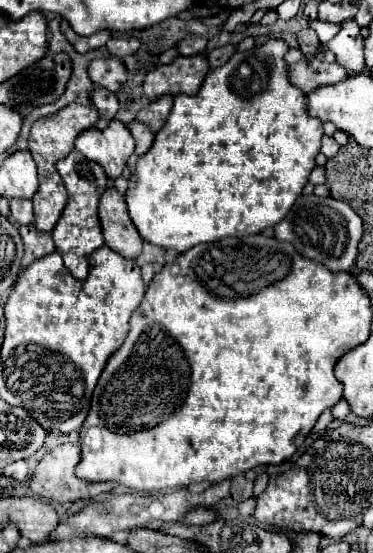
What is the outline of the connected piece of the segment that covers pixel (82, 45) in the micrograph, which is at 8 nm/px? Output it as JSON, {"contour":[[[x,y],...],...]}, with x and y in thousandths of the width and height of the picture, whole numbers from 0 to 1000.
{"contour":[[[166,36],[161,40],[161,54],[172,58],[172,65],[182,69],[182,76],[209,90],[209,94],[236,94],[241,90],[241,80],[236,80],[236,69],[225,69],[225,65],[214,65],[214,61],[204,61],[193,51],[188,51],[188,43],[177,40],[177,36]]]}

